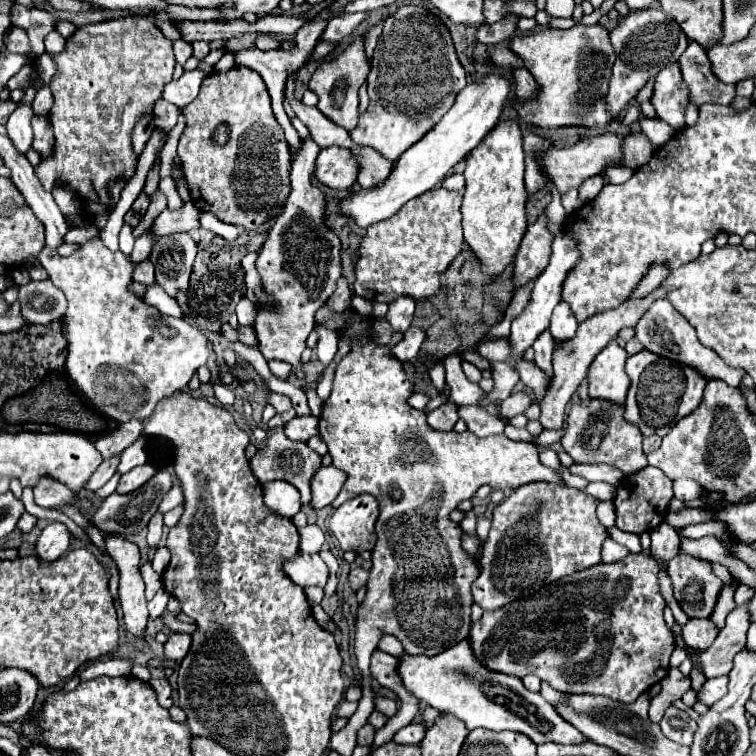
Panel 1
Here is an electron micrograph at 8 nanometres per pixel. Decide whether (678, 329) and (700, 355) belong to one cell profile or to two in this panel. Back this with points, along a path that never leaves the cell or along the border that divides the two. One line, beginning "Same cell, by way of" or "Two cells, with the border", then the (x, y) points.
Same cell, by way of (698, 359)

